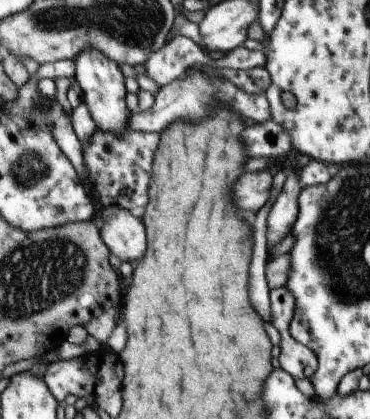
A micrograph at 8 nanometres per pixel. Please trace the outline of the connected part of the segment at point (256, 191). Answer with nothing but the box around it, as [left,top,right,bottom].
[232,173,270,213]

